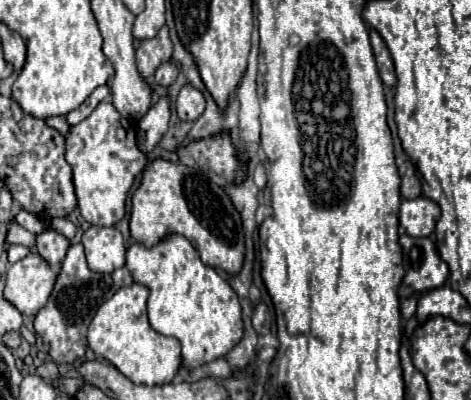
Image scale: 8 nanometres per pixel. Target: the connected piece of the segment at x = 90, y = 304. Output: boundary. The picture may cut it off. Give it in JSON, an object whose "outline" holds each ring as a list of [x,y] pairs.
{"outline":[[[72,243],[62,261],[54,291],[48,303],[36,313],[36,319],[34,319],[36,337],[42,341],[42,345],[46,347],[54,363],[72,365],[76,359],[84,359],[86,345],[88,345],[86,331],[94,313],[98,311],[102,303],[104,303],[104,293],[100,289],[100,273],[94,273],[88,269],[82,243]]]}

